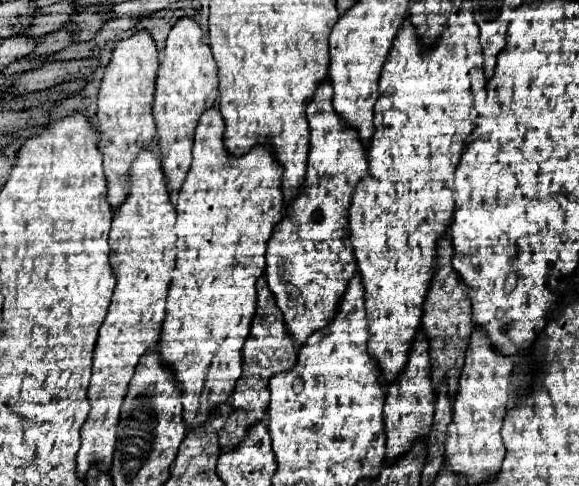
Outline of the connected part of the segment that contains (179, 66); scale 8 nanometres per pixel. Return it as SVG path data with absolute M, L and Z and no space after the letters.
M181 17L171 27L167 37L167 47L161 53L161 63L157 71L157 91L153 103L161 163L167 175L169 191L181 189L191 165L191 149L193 149L197 121L205 109L215 105L215 101L217 101L217 65L207 43L207 35L195 17Z

